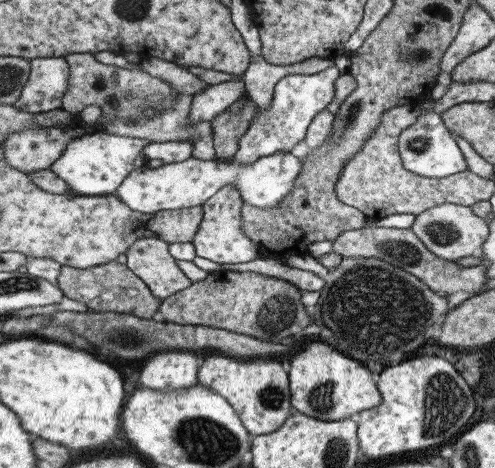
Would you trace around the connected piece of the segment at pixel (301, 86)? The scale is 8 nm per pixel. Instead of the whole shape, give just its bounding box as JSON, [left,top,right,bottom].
[230,65,339,164]

